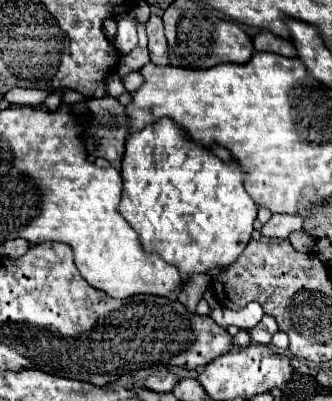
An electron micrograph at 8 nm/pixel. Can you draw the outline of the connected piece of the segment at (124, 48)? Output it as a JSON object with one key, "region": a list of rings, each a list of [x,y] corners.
{"region":[[[121,16],[117,22],[117,36],[115,36],[115,48],[121,56],[129,54],[137,46],[137,30],[131,20],[131,16]]]}

